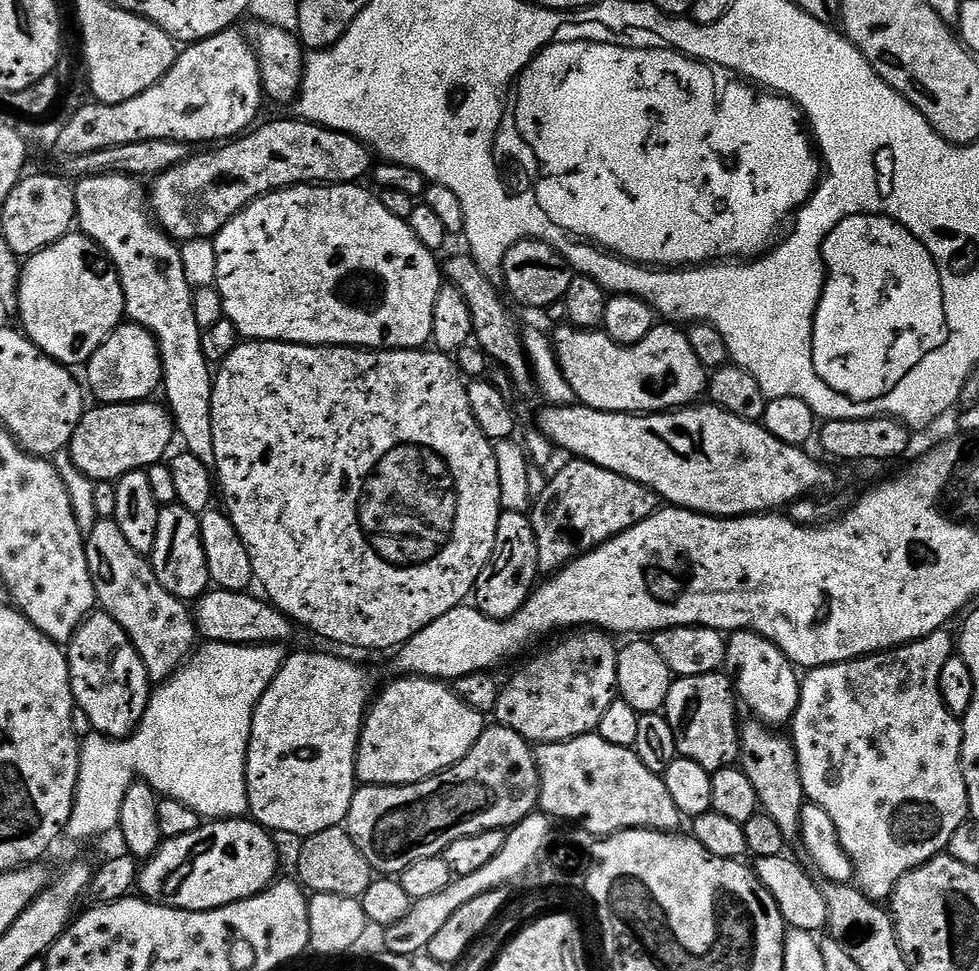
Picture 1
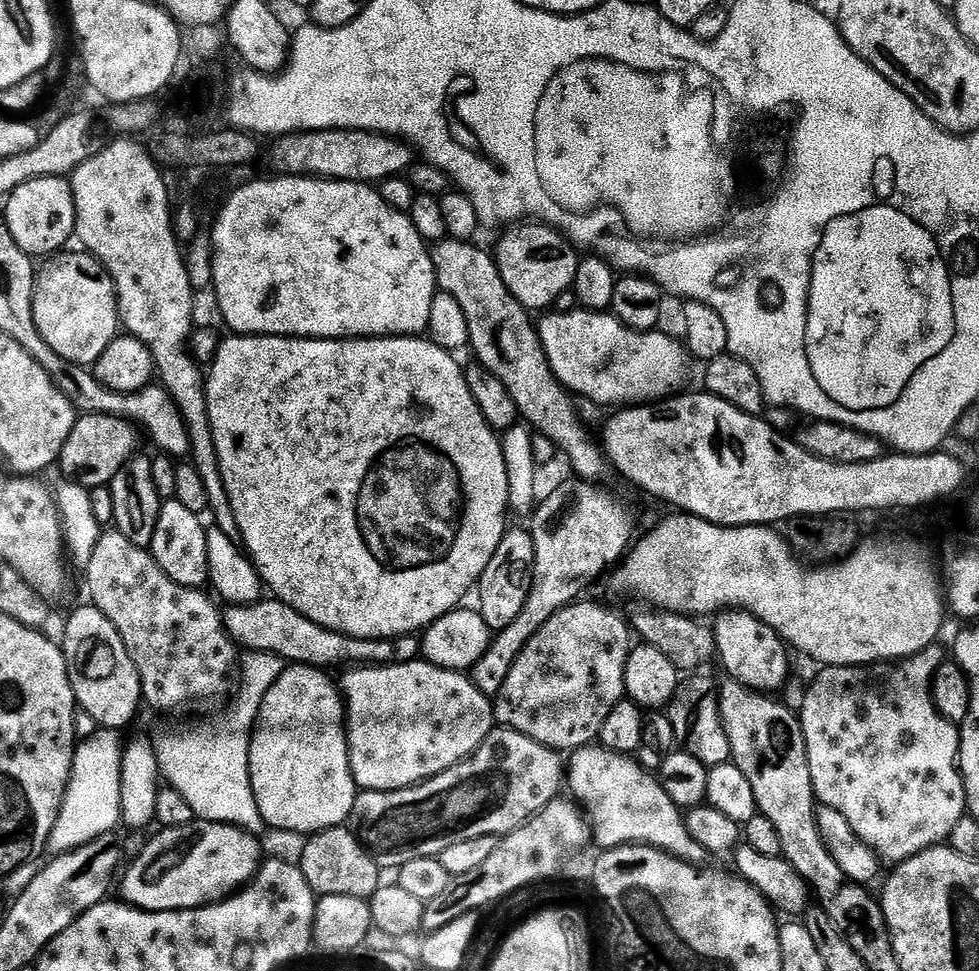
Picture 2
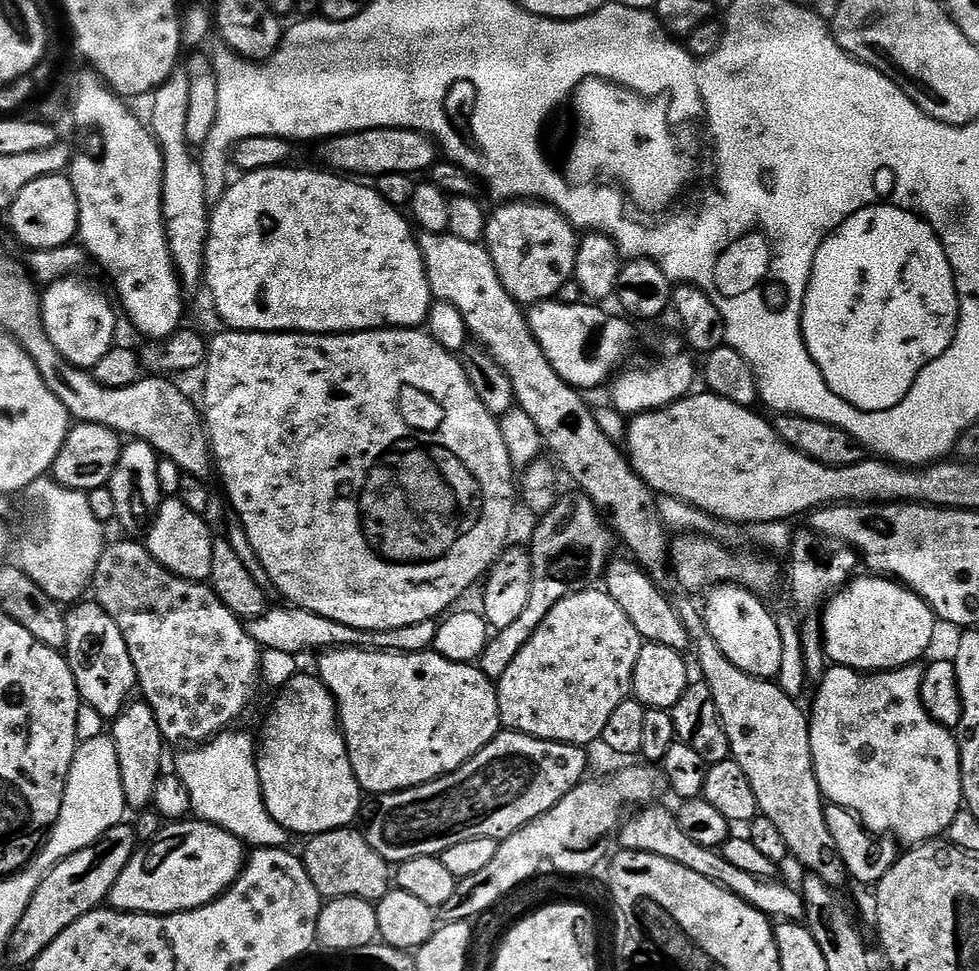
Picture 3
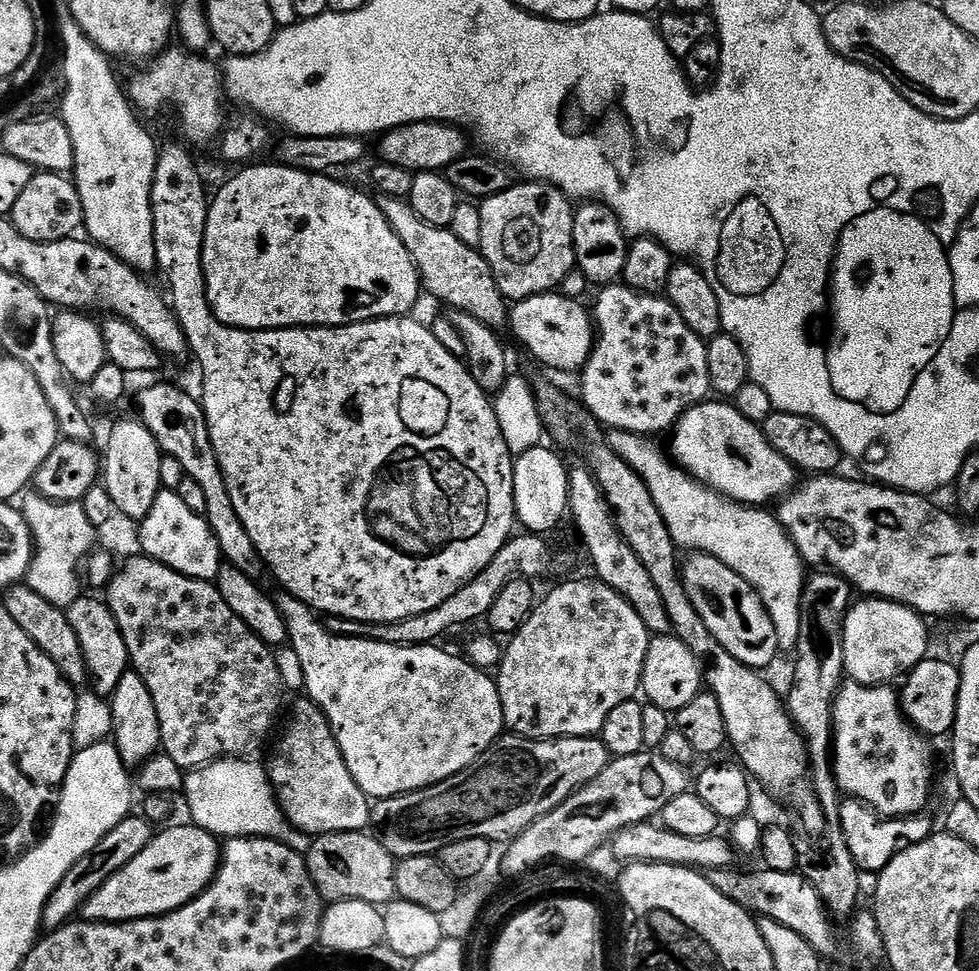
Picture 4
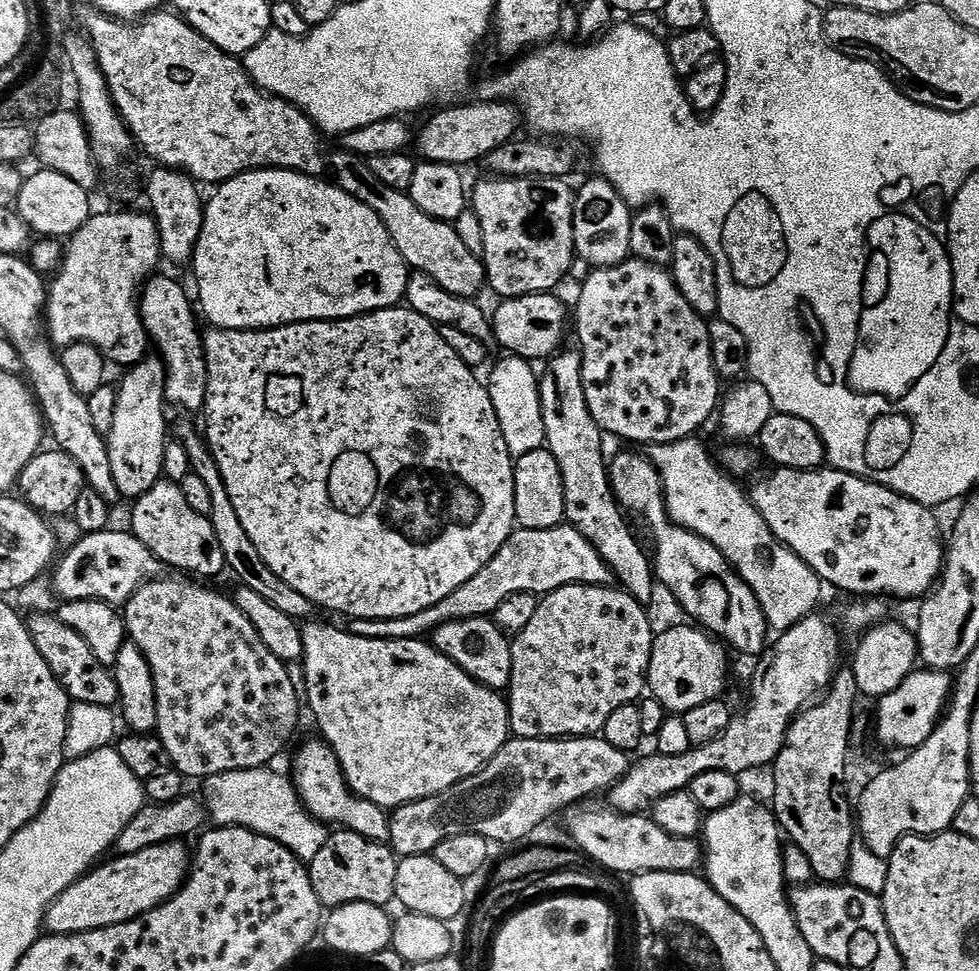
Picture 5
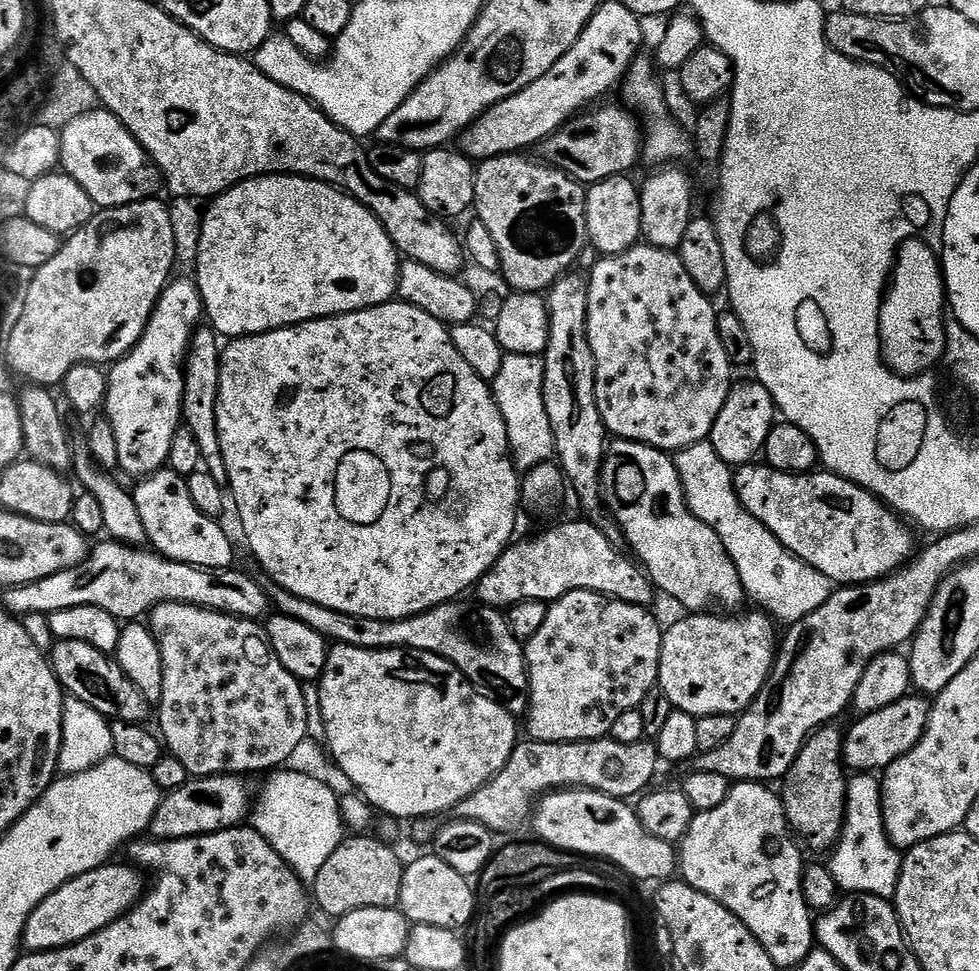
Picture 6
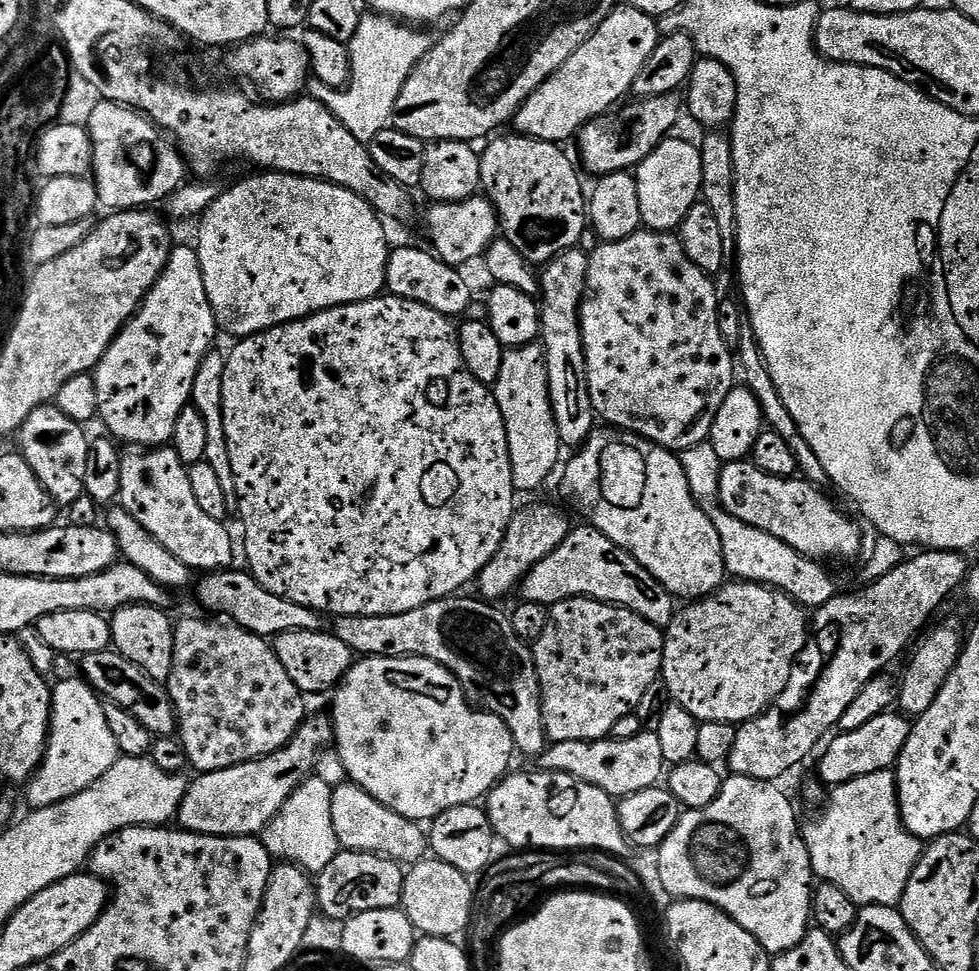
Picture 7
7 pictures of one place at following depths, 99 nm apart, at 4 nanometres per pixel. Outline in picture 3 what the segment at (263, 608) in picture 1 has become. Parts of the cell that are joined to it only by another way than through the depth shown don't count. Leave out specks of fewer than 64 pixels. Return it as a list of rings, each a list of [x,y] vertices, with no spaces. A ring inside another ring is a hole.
[[[283,606],[269,607],[261,616],[247,621],[250,638],[264,650],[282,650],[293,654],[308,652],[311,648],[331,650],[334,648],[361,648],[367,652],[426,652],[436,642],[436,620],[418,622],[414,626],[402,626],[398,630],[358,630],[354,626],[342,626],[322,614],[307,612],[301,608]]]

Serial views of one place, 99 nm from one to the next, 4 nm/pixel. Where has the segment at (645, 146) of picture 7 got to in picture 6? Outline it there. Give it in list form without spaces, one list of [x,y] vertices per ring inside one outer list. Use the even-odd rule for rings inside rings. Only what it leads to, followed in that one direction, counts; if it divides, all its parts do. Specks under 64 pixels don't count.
[[[608,104],[605,108],[577,115],[541,141],[538,145],[539,159],[549,168],[556,168],[585,186],[597,184],[611,176],[631,173],[636,159],[639,161],[642,156],[642,124],[639,124],[641,121],[635,111],[624,108]]]

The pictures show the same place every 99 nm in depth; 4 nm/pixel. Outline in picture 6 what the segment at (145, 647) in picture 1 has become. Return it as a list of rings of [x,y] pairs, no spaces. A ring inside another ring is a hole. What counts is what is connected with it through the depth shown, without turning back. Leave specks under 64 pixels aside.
[[[162,602],[150,613],[150,627],[154,638],[158,642],[158,650],[162,650],[162,698],[158,705],[160,711],[159,735],[166,745],[167,751],[182,766],[186,766],[189,777],[199,778],[201,776],[239,776],[244,772],[271,773],[273,770],[284,766],[290,754],[297,749],[297,745],[303,740],[309,739],[308,732],[308,700],[304,697],[305,685],[278,662],[278,658],[268,645],[267,635],[262,631],[261,625],[254,620],[242,620],[239,616],[231,616],[225,612],[215,612],[209,608],[199,608],[193,604],[182,602]]]

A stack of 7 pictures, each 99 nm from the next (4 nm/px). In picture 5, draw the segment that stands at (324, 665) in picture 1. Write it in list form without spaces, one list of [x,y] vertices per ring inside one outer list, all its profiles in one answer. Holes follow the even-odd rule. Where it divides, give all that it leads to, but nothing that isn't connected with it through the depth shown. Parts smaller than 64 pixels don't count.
[[[315,739],[294,756],[290,764],[290,779],[295,784],[296,793],[300,795],[308,813],[329,826],[339,826],[349,832],[362,834],[368,840],[388,844],[391,841],[389,813],[377,804],[361,800],[355,795],[348,786],[348,779],[344,777],[344,771],[334,750],[329,744],[325,744],[323,739]]]

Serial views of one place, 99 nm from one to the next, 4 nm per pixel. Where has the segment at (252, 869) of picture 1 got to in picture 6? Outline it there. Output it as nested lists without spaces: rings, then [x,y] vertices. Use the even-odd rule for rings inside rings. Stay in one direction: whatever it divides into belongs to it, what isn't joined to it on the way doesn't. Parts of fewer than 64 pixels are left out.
[[[106,863],[54,890],[54,894],[50,894],[50,898],[43,900],[28,916],[23,947],[28,952],[49,952],[77,944],[135,908],[146,891],[146,880],[144,884],[135,867],[116,863]]]

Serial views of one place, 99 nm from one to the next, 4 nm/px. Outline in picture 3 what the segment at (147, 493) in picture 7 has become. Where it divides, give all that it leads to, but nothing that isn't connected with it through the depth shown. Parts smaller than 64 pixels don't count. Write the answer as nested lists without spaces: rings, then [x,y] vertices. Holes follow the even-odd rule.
[[[175,498],[161,499],[154,522],[146,533],[148,553],[163,568],[173,572],[175,576],[181,576],[184,580],[207,581],[212,565],[214,533],[208,529],[206,521],[204,516],[194,514],[194,510],[186,510],[186,506],[181,500]]]

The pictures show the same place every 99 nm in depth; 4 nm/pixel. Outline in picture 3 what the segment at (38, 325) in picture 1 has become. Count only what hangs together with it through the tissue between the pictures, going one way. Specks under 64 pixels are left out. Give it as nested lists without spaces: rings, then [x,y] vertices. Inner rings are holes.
[[[75,275],[47,285],[43,289],[40,309],[44,319],[46,334],[50,334],[50,342],[58,346],[58,354],[66,358],[75,368],[95,369],[102,358],[117,343],[116,312],[112,304],[92,284],[84,280],[76,280]]]

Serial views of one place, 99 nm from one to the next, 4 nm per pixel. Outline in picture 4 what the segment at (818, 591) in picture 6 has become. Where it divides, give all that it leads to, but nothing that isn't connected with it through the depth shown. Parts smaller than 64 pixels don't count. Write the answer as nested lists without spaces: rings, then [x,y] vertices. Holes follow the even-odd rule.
[[[617,428],[609,429],[605,443],[646,484],[673,542],[688,552],[704,552],[716,557],[747,582],[762,598],[774,622],[780,652],[793,653],[801,632],[801,594],[806,565],[780,524],[775,513],[751,505],[742,505],[698,482],[659,450],[655,441]]]

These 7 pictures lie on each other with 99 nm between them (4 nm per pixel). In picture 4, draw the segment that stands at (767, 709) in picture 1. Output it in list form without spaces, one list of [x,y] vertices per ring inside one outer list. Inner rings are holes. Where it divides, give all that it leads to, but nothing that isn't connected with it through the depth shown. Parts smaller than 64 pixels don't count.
[[[697,552],[688,558],[682,564],[682,579],[686,594],[690,594],[690,602],[694,602],[694,610],[698,610],[698,618],[706,622],[706,630],[710,630],[722,647],[748,668],[765,670],[770,667],[778,657],[780,648],[774,622],[762,598],[718,558],[704,552]]]

